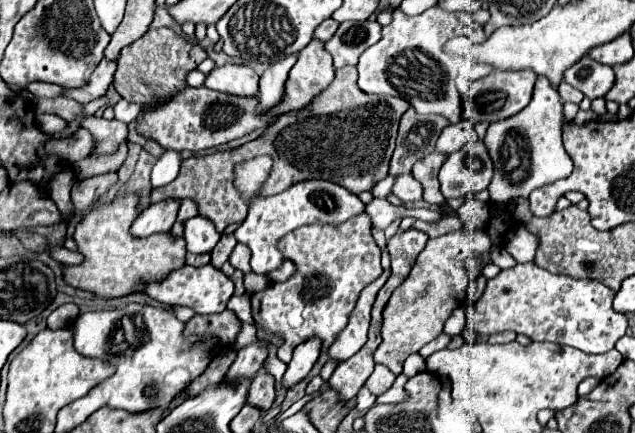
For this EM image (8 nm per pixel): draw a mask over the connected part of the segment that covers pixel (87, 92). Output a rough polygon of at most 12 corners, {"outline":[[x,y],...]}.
{"outline":[[117,60],[97,66],[89,84],[65,96],[85,104],[107,92],[117,72]]}

